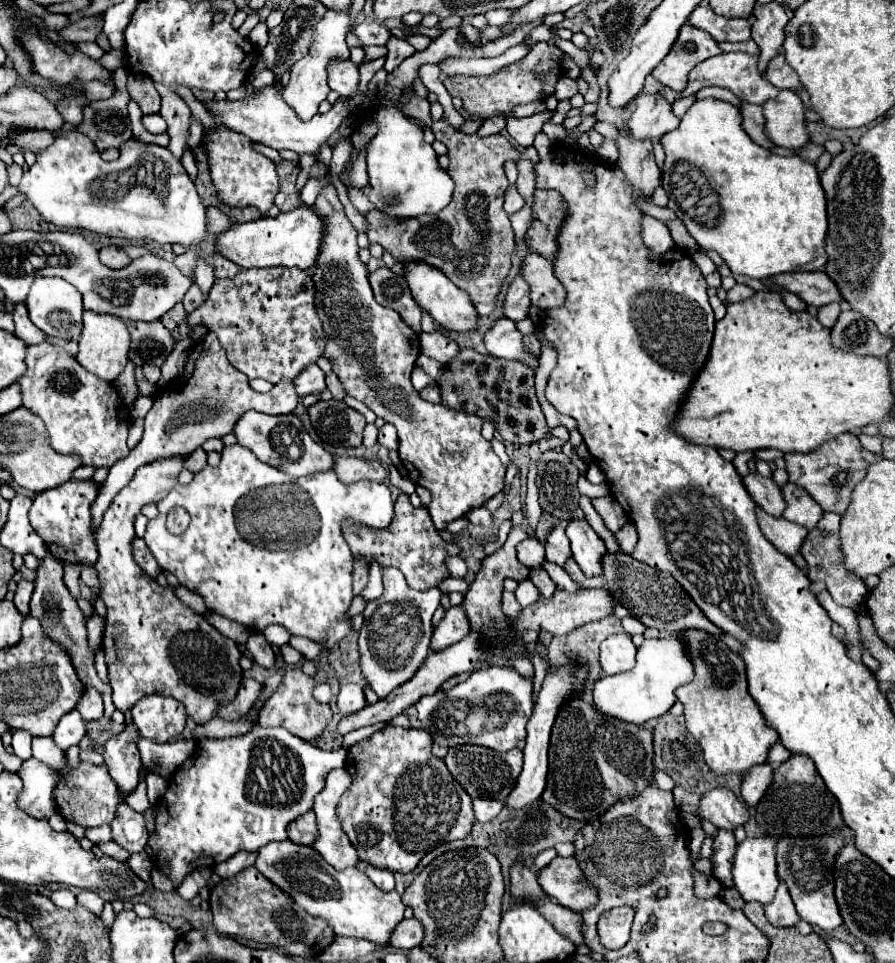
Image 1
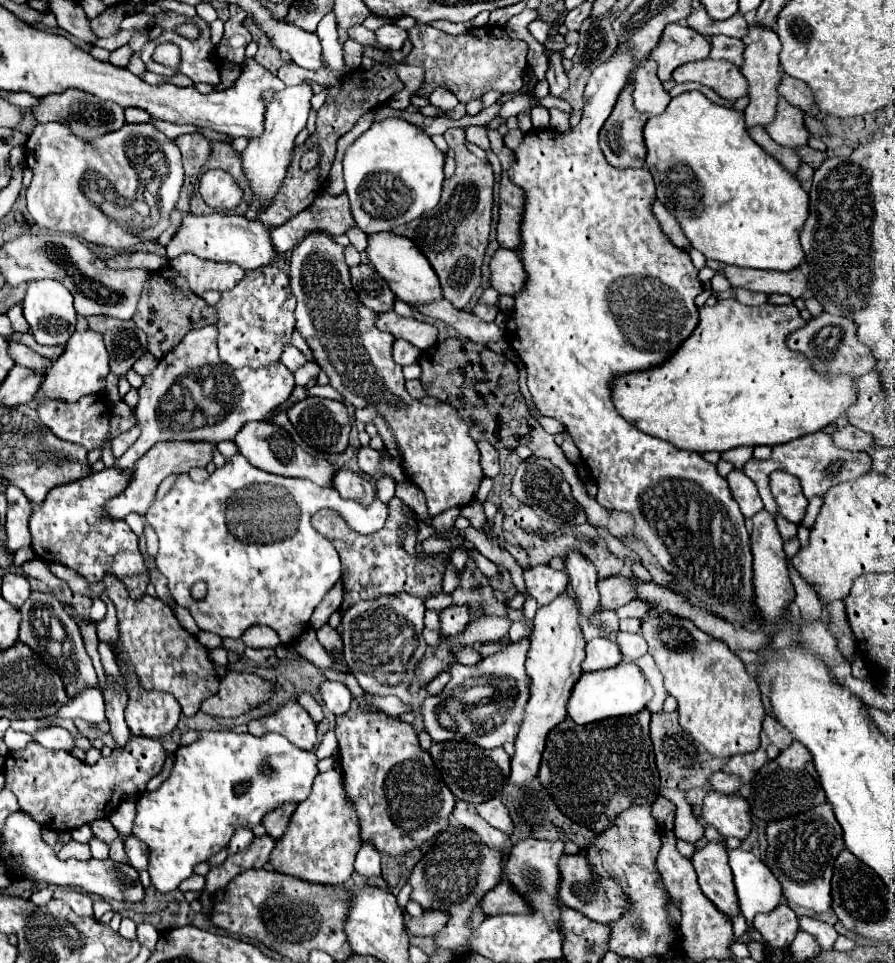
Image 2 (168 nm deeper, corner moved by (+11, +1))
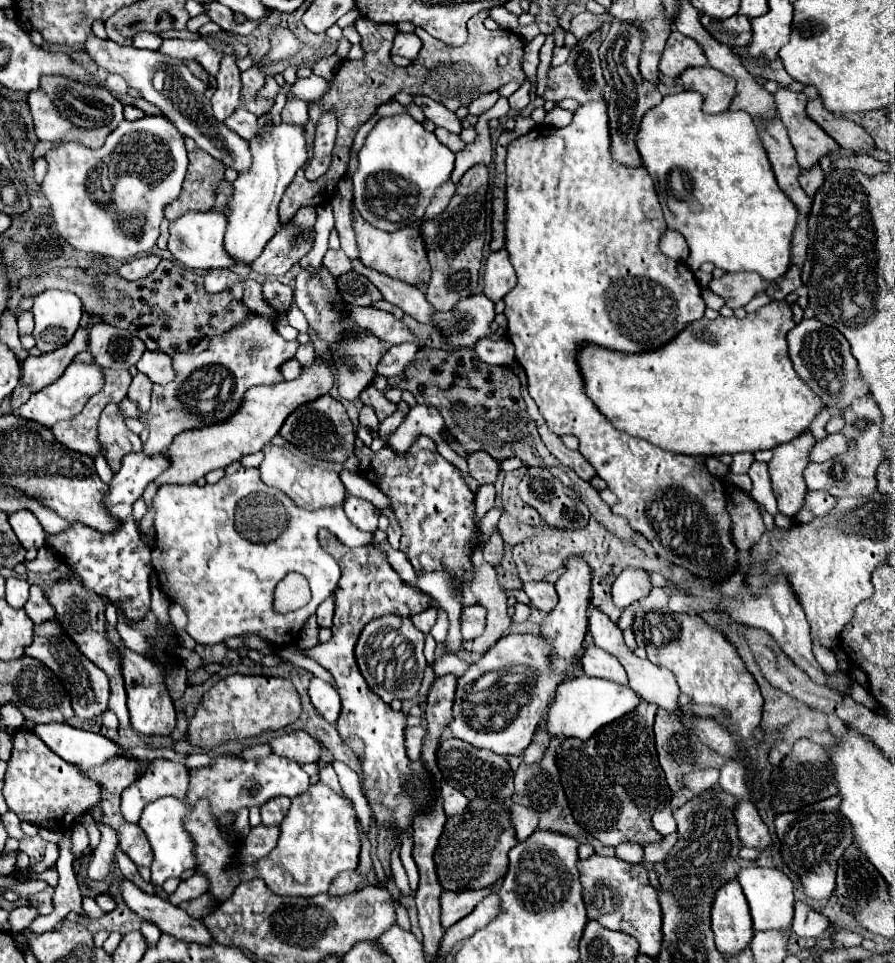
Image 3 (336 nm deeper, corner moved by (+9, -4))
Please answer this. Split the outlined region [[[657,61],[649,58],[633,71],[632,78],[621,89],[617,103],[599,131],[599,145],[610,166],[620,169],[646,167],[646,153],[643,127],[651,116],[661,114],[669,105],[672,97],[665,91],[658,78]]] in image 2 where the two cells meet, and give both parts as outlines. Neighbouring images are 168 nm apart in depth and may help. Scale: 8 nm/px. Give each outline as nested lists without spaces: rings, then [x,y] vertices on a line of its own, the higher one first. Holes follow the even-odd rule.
[[[653,58],[647,59],[633,71],[632,95],[635,108],[638,112],[645,112],[650,117],[664,112],[672,99],[669,92],[665,91],[657,72],[657,61]]]
[[[634,77],[627,81],[624,88],[621,89],[617,103],[607,118],[603,128],[599,131],[599,145],[610,166],[620,169],[626,168],[642,168],[646,167],[646,153],[643,138],[643,127],[650,118],[645,112],[638,112],[634,105],[632,92],[634,90]]]

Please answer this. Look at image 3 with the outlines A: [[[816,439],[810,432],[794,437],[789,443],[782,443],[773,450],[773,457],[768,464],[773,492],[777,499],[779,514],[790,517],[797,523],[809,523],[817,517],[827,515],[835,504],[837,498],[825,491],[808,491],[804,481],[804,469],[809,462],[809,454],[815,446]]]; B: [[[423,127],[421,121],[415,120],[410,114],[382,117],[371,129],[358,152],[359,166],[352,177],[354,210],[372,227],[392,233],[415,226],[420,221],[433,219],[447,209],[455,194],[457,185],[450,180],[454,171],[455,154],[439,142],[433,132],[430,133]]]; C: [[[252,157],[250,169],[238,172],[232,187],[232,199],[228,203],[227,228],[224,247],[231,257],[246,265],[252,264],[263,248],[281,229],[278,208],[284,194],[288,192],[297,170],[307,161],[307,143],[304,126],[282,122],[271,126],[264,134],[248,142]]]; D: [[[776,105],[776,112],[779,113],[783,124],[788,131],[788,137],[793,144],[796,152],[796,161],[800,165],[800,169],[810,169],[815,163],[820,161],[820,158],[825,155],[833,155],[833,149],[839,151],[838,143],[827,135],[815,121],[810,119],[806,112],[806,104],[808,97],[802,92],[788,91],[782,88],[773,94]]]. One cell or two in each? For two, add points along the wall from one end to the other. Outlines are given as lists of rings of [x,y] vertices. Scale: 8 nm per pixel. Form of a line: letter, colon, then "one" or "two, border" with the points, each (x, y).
A: two, border (808, 491), (804, 496), (804, 503), (793, 517), (794, 519)
B: two, border (449, 180), (445, 181), (435, 191), (419, 221)
C: one
D: one

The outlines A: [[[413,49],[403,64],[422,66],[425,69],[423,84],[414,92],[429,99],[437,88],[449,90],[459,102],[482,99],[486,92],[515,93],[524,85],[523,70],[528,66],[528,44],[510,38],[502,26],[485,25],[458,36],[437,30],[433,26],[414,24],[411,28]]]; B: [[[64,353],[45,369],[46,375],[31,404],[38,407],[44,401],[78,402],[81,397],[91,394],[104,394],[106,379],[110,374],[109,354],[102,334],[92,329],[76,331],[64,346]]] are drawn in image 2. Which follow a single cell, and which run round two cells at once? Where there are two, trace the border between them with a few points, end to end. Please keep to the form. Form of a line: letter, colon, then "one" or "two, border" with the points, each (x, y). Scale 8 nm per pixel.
A: one
B: one

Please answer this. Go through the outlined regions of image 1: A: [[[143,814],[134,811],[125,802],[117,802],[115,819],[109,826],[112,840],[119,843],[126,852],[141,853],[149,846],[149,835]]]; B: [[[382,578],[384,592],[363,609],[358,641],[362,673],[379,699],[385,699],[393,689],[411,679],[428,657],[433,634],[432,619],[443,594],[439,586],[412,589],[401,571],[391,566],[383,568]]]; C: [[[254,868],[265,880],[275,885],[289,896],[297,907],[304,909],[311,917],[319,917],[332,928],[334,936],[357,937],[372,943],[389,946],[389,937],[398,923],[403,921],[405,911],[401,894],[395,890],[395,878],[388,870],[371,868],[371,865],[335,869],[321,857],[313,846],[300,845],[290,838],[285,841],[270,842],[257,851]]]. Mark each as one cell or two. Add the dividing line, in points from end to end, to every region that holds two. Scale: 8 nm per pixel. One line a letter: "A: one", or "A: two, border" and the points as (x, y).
A: one
B: one
C: two, border (362, 867), (361, 869), (365, 875), (378, 888), (384, 891), (394, 890)

